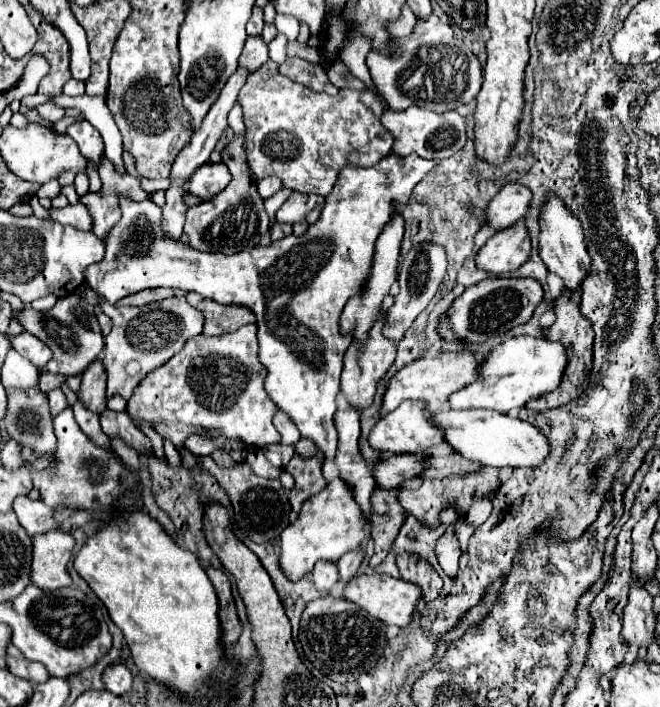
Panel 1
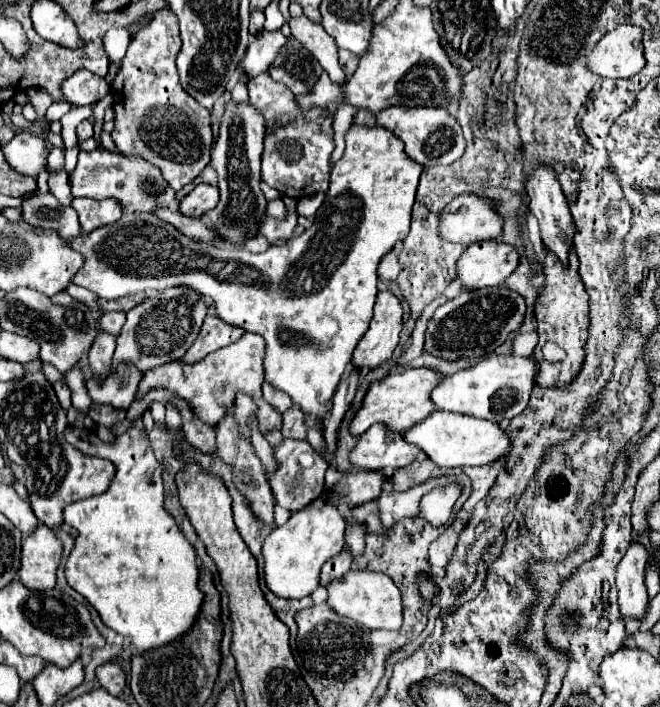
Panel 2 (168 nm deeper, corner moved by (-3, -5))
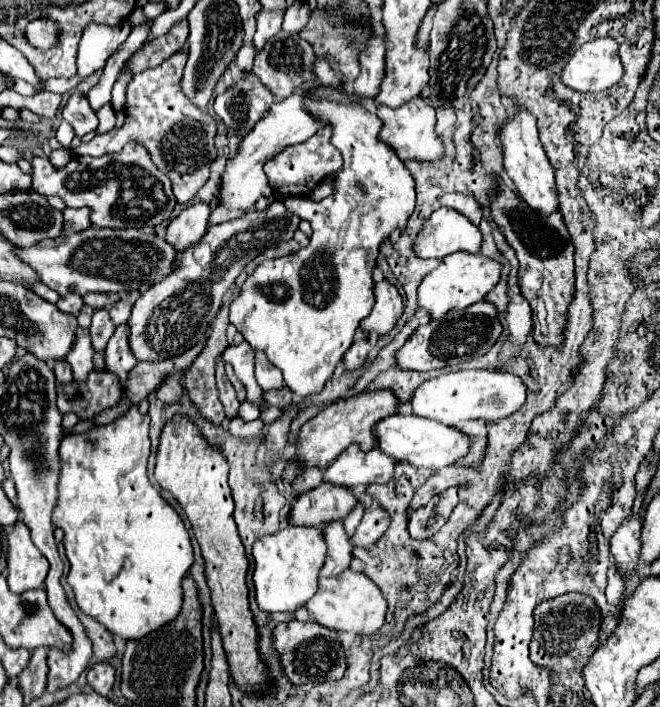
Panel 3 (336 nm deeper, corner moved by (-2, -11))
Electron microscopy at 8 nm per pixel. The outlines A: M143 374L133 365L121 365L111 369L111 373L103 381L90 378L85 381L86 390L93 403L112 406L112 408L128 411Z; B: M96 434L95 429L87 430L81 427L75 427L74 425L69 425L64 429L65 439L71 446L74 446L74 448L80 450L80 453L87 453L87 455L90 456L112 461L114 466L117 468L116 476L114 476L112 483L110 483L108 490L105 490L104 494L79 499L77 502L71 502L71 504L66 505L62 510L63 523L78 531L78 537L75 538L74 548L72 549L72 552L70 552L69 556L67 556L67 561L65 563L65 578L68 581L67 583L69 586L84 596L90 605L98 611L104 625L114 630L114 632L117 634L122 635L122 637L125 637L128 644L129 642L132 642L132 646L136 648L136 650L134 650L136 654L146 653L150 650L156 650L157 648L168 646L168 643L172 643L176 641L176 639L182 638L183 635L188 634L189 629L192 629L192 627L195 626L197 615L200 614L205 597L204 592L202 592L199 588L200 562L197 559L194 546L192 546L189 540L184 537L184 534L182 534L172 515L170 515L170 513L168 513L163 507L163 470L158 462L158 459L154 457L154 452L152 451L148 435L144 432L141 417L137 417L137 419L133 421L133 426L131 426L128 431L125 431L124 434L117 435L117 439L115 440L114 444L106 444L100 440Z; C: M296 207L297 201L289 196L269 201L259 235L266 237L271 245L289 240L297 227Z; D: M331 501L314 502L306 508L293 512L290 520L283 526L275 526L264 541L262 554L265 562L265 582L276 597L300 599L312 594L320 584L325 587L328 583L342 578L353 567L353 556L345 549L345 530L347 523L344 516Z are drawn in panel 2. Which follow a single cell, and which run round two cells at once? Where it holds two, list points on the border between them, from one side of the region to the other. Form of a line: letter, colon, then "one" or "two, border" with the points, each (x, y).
A: one
B: one
C: two, border (282, 198), (282, 202), (288, 210), (286, 214), (282, 218), (266, 215)
D: two, border (344, 548), (320, 568), (319, 583)

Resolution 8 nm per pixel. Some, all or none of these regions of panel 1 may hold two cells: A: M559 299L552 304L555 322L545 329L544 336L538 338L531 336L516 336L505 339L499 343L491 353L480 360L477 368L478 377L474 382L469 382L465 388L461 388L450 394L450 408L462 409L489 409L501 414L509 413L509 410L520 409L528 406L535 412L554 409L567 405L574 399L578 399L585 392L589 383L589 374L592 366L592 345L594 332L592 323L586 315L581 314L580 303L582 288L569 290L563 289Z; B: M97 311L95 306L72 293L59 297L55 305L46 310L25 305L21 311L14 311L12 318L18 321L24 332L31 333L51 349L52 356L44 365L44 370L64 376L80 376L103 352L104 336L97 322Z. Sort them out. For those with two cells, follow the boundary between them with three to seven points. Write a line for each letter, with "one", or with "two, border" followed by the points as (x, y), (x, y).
A: two, border (544, 336), (564, 348), (565, 366), (556, 388), (526, 404)
B: one

